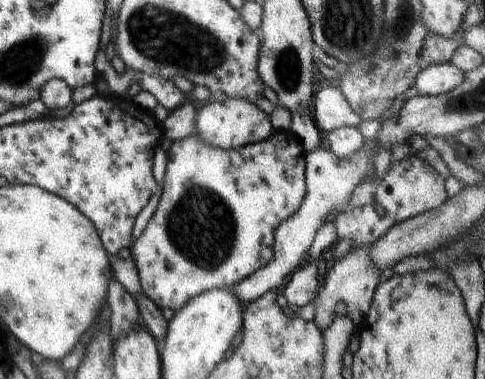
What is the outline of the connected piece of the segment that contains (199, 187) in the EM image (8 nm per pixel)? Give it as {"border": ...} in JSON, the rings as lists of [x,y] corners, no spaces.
{"border":[[[292,131],[274,132],[270,138],[238,148],[238,150],[222,150],[222,148],[214,148],[206,142],[202,142],[198,135],[183,138],[182,140],[172,141],[172,146],[168,150],[168,164],[166,164],[166,174],[162,185],[162,195],[157,205],[156,211],[148,221],[146,228],[141,235],[133,240],[130,249],[130,259],[136,265],[139,282],[142,292],[146,297],[151,298],[152,302],[158,308],[169,308],[178,312],[187,302],[194,300],[197,296],[204,294],[212,289],[222,290],[222,288],[230,288],[238,282],[242,282],[244,278],[248,278],[250,274],[260,270],[262,266],[270,262],[274,258],[274,236],[275,230],[292,214],[296,214],[304,202],[306,196],[306,179],[305,179],[305,152],[302,148],[302,142],[299,142],[298,136]]]}

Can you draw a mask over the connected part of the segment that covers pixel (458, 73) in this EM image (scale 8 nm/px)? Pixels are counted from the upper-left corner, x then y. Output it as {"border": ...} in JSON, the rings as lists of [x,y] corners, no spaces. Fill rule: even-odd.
{"border":[[[452,63],[428,66],[415,80],[420,95],[438,96],[458,88],[464,73]]]}

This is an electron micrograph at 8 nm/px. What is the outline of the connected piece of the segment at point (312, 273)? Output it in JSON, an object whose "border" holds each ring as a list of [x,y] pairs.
{"border":[[[308,261],[292,274],[292,278],[284,288],[284,297],[288,305],[300,310],[302,306],[315,299],[318,289],[316,263]]]}

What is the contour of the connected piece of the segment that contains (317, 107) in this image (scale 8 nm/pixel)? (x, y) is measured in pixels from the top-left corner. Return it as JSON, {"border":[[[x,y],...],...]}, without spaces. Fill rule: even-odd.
{"border":[[[336,85],[322,86],[314,93],[312,117],[323,136],[343,126],[358,127],[363,121]]]}

